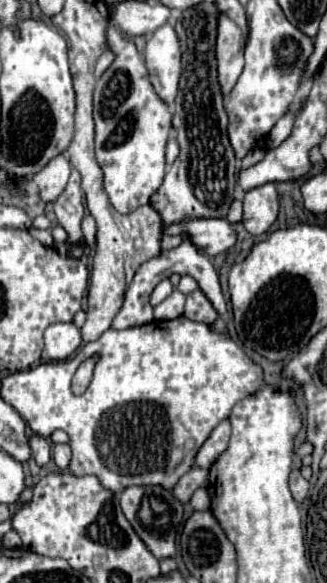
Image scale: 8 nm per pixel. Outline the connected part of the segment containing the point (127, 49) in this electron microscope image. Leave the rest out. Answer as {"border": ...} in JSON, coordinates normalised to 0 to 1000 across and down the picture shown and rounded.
{"border":[[[346,39],[327,46],[327,77],[352,91],[339,115],[303,132],[284,163],[284,204],[291,204],[291,262],[297,276],[321,300],[321,328],[339,341],[339,352],[364,365],[401,365],[413,355],[462,348],[462,338],[486,328],[505,307],[505,249],[523,225],[523,190],[511,177],[474,160],[456,142],[456,125],[431,91],[413,74],[358,53]]]}

